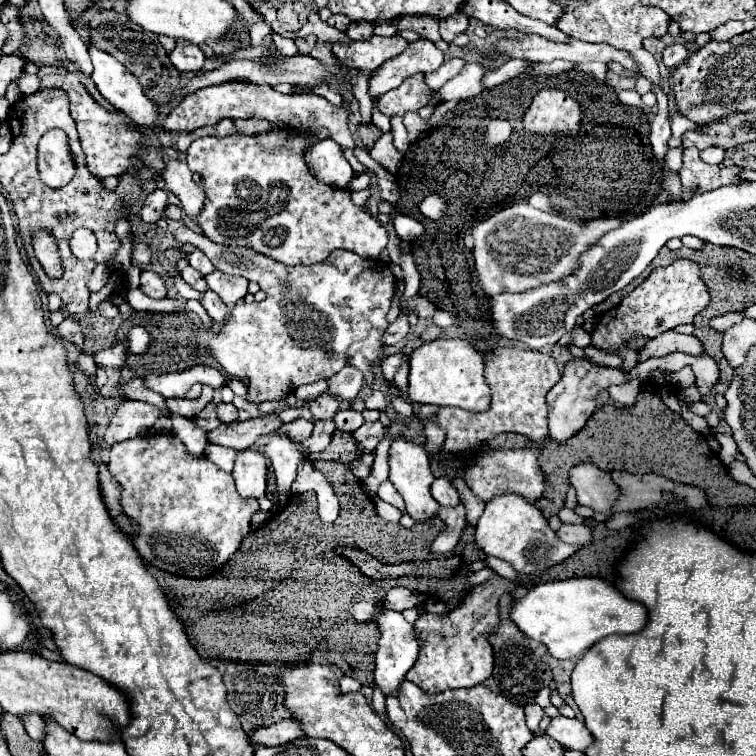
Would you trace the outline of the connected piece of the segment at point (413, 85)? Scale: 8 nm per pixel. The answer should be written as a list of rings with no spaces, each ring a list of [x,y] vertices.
[[[414,74],[410,78],[404,80],[404,84],[400,84],[398,88],[390,90],[388,94],[382,96],[382,100],[378,102],[378,110],[386,116],[404,116],[404,112],[408,110],[420,110],[422,106],[426,106],[428,96],[430,96],[430,88],[424,82],[424,74]]]

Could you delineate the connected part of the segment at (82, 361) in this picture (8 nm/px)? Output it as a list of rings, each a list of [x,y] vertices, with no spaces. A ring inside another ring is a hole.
[[[82,352],[80,356],[78,356],[78,360],[76,360],[76,368],[78,370],[82,370],[92,382],[96,380],[96,362],[94,362],[94,354],[92,352]]]

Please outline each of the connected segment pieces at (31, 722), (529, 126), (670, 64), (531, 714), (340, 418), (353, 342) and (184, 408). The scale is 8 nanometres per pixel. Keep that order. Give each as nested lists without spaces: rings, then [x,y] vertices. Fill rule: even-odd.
[[[24,716],[22,722],[34,740],[44,740],[44,720],[40,716]]]
[[[542,90],[524,112],[522,126],[532,134],[576,134],[582,128],[580,104],[562,90]]]
[[[670,44],[662,52],[662,60],[664,60],[666,68],[670,68],[670,70],[676,68],[676,66],[680,66],[686,60],[686,56],[688,56],[688,50],[686,50],[684,44]]]
[[[528,704],[524,710],[526,710],[526,724],[528,724],[528,728],[532,732],[536,732],[540,720],[544,718],[544,710],[538,704]]]
[[[342,410],[336,414],[334,418],[336,422],[336,428],[342,430],[342,428],[360,428],[364,424],[364,418],[360,412],[354,412],[354,410]]]
[[[176,230],[174,238],[180,242],[194,244],[200,248],[216,270],[232,276],[244,276],[248,280],[256,280],[260,288],[266,292],[264,302],[254,304],[236,304],[220,334],[210,340],[208,348],[212,350],[212,356],[220,362],[220,366],[230,374],[238,378],[248,378],[248,392],[252,402],[264,402],[264,400],[278,400],[284,394],[290,394],[302,384],[327,380],[330,376],[339,372],[346,362],[356,366],[368,386],[374,386],[380,378],[378,364],[384,358],[386,344],[382,344],[384,332],[388,328],[388,310],[392,306],[394,298],[394,284],[396,278],[388,264],[376,258],[362,258],[356,256],[350,250],[334,250],[330,256],[318,264],[312,266],[284,266],[280,262],[268,260],[266,256],[250,250],[250,248],[234,248],[234,246],[222,246],[208,240],[204,234],[192,232],[192,230]],[[326,350],[334,352],[332,360],[326,360]]]
[[[202,390],[200,398],[196,398],[196,400],[170,398],[170,400],[168,400],[168,408],[170,408],[174,414],[178,414],[178,416],[192,418],[192,416],[196,416],[210,400],[212,400],[212,392],[210,392],[210,390]]]

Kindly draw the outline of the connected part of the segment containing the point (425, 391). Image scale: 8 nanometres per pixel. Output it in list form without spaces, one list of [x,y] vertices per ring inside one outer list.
[[[440,338],[422,344],[410,356],[408,398],[418,404],[458,406],[472,412],[486,410],[490,406],[490,388],[484,378],[484,360],[480,352],[458,338]]]

